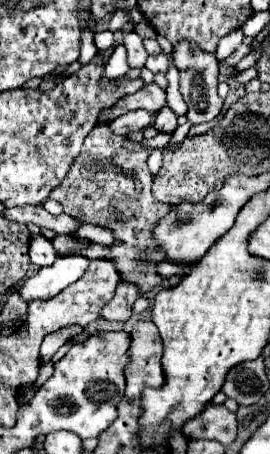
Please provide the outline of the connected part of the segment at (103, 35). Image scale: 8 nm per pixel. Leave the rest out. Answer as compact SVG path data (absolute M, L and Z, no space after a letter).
M109 30L95 32L95 38L93 38L93 42L95 42L95 48L97 48L99 52L105 52L107 48L111 48L111 46L113 46L113 34L111 34Z

